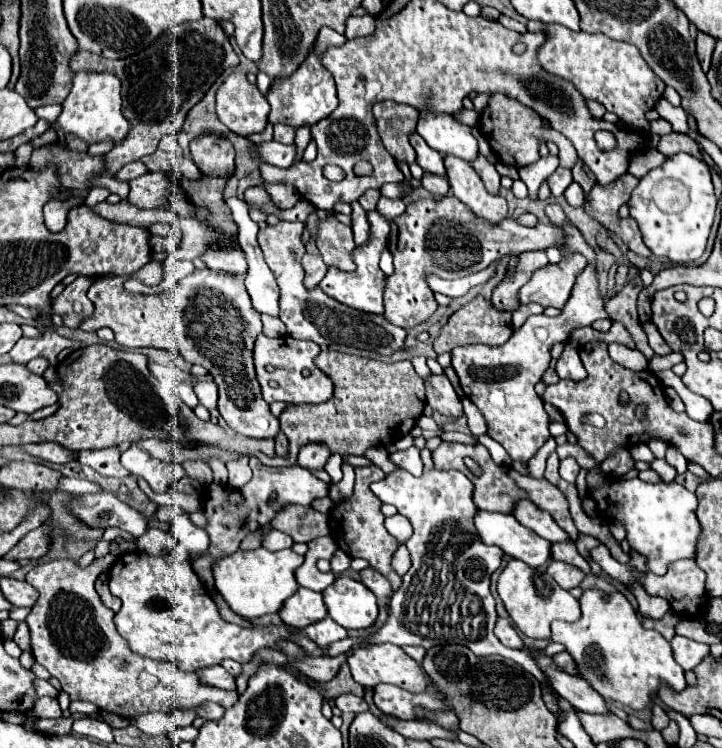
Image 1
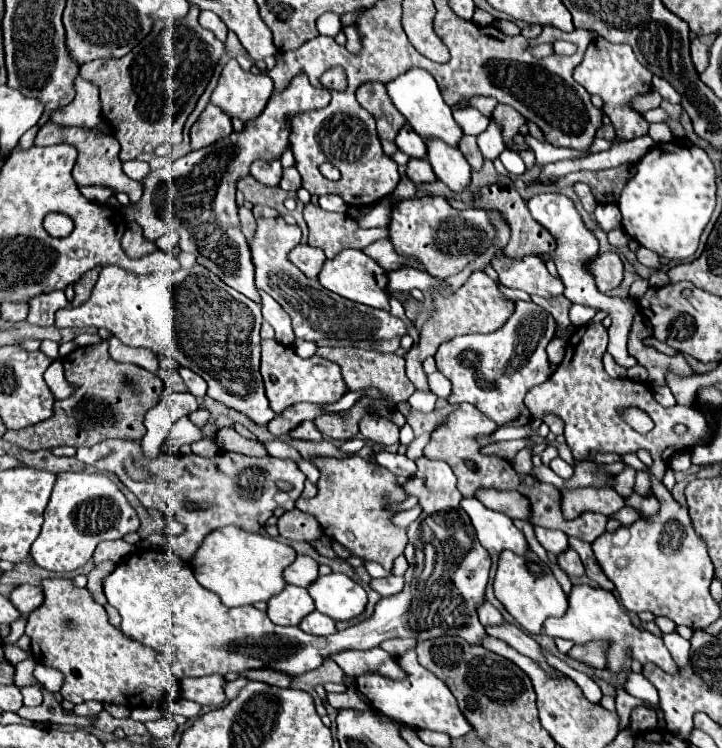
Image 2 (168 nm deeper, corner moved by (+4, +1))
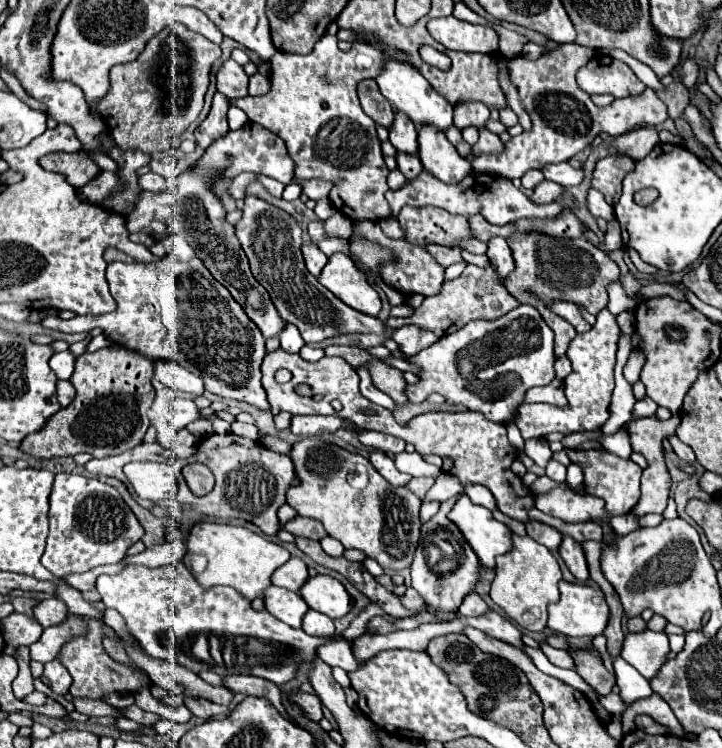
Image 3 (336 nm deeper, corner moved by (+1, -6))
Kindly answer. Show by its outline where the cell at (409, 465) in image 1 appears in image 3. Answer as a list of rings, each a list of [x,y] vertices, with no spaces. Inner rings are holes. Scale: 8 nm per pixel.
[[[374,451],[374,453],[370,453],[370,463],[372,463],[372,465],[378,469],[378,473],[380,473],[386,481],[390,481],[392,485],[402,487],[402,485],[406,485],[406,483],[412,479],[412,475],[408,475],[408,473],[400,473],[400,471],[396,469],[394,461],[392,461],[386,453],[382,453],[382,451]]]

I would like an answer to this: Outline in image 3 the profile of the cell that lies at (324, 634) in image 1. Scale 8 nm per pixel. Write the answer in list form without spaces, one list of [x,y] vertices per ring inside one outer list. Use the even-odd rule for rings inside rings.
[[[308,611],[304,621],[302,621],[302,629],[308,633],[308,635],[314,635],[314,637],[334,637],[334,623],[332,619],[328,619],[326,615],[318,613],[318,611]]]

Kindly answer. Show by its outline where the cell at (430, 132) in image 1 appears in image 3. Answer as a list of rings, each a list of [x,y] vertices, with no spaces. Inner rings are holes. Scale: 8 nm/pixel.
[[[388,59],[384,65],[384,71],[378,75],[376,79],[382,95],[390,101],[390,105],[400,111],[406,113],[406,117],[410,117],[416,125],[434,125],[438,131],[446,131],[452,125],[452,105],[434,91],[434,87],[408,63],[396,61],[396,59]]]

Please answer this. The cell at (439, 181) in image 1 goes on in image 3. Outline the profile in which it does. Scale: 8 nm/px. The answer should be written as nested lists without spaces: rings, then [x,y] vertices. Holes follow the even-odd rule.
[[[398,153],[396,155],[398,161],[398,169],[404,173],[404,177],[408,181],[412,181],[412,177],[418,177],[418,173],[422,173],[422,161],[418,155],[408,155],[408,153]]]

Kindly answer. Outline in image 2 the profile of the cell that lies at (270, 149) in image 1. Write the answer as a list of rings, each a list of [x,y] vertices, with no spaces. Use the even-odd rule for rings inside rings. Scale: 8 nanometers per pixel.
[[[255,160],[251,164],[251,168],[249,168],[249,174],[257,182],[261,182],[265,186],[279,186],[281,172],[283,172],[283,168],[281,168],[281,162],[279,160],[275,160],[271,164],[269,162],[263,162],[263,160]]]

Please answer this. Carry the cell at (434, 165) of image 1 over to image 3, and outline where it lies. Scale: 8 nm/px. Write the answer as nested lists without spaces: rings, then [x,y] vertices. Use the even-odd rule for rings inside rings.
[[[394,113],[394,123],[390,127],[390,143],[398,149],[398,153],[418,153],[418,129],[416,125],[404,115]]]

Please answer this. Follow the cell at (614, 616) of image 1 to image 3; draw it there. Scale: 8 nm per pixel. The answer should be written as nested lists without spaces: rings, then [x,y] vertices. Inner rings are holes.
[[[560,581],[560,601],[548,607],[548,629],[550,631],[562,633],[566,637],[596,637],[596,635],[602,635],[608,621],[610,621],[610,609],[600,589]]]

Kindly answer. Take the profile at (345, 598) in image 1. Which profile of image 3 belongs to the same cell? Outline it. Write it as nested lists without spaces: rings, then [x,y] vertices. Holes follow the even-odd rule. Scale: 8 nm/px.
[[[328,575],[310,577],[302,585],[300,595],[308,603],[310,609],[324,613],[326,617],[330,617],[334,621],[346,617],[354,607],[352,597],[344,589],[344,585],[338,579],[328,577]]]

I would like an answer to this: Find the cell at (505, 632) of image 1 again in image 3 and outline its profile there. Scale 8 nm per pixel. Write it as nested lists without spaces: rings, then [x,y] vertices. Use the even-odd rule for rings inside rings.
[[[468,593],[466,599],[460,605],[460,615],[470,615],[470,617],[474,615],[474,617],[478,617],[478,615],[482,615],[486,611],[490,611],[490,607],[484,603],[484,599],[478,593]]]

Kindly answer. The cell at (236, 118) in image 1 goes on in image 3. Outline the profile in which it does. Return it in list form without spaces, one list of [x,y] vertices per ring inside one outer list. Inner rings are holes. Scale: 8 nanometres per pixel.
[[[228,59],[222,65],[216,79],[218,79],[218,91],[230,103],[234,103],[240,97],[248,97],[248,75],[244,73],[244,69],[234,59]]]

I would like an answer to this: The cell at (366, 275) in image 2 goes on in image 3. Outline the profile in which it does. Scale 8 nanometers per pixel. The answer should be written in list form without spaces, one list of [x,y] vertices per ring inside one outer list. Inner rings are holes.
[[[334,253],[328,259],[318,281],[356,311],[378,315],[382,309],[382,299],[376,293],[376,289],[344,253]]]

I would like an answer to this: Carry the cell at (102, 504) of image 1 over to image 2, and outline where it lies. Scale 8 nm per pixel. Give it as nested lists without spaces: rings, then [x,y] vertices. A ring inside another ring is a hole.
[[[61,472],[57,474],[51,500],[45,508],[45,524],[39,538],[33,542],[31,556],[35,564],[45,570],[71,572],[91,558],[99,542],[119,540],[129,532],[137,532],[137,528],[137,512],[109,476],[97,472]]]

